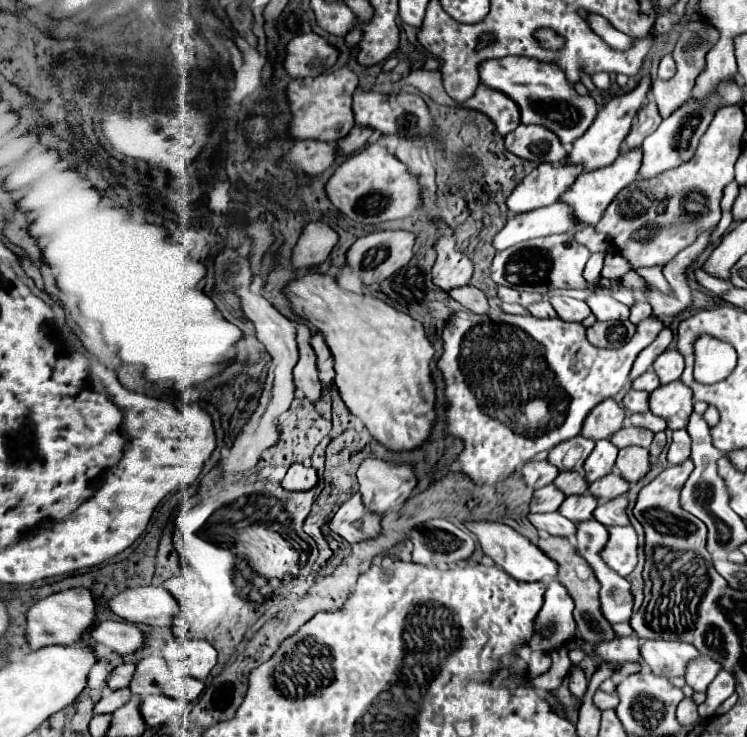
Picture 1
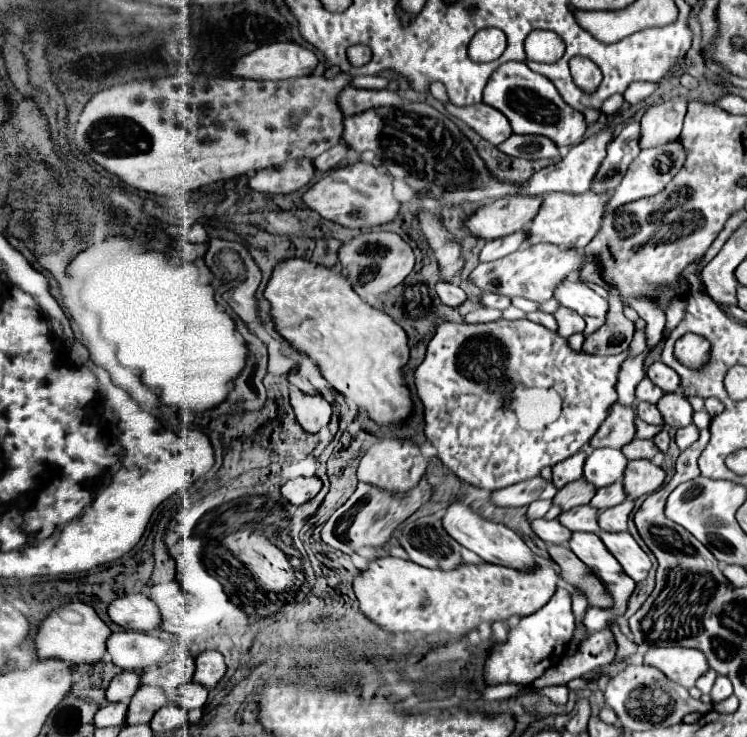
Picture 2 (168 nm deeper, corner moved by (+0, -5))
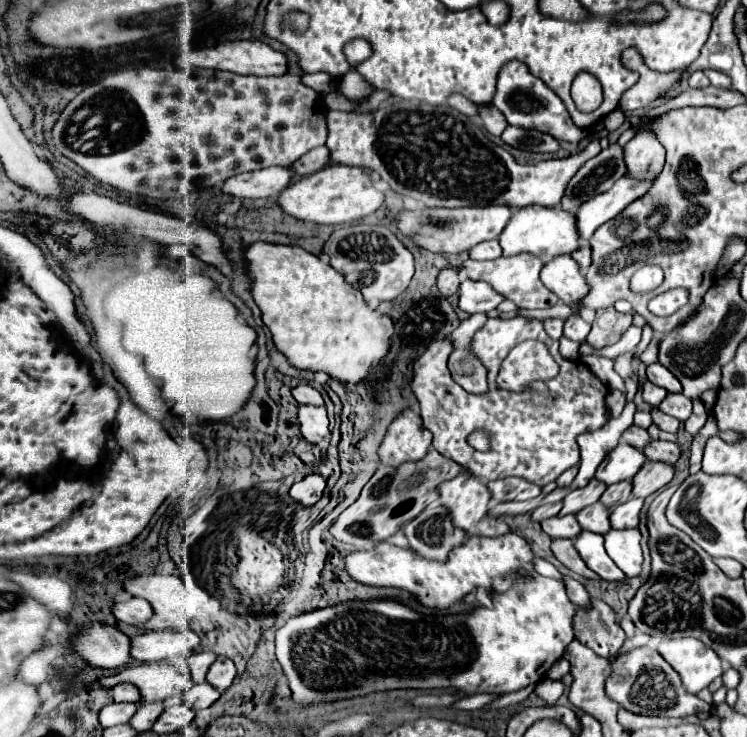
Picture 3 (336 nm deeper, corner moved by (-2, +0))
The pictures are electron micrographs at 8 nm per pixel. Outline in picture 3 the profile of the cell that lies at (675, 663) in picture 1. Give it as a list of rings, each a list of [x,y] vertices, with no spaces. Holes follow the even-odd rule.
[[[692,637],[662,641],[658,653],[676,669],[690,693],[706,689],[724,671],[720,657],[702,641]]]

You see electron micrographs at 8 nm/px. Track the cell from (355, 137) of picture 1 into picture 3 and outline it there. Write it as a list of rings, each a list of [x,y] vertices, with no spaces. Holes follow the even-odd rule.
[[[322,145],[322,147],[316,147],[316,149],[308,151],[304,157],[300,157],[292,165],[292,169],[298,175],[310,175],[310,173],[316,173],[316,171],[324,169],[328,163],[330,163],[330,153],[328,153],[328,147]]]

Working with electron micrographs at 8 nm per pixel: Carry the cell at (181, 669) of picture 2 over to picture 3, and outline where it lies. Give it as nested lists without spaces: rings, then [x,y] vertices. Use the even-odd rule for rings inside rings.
[[[202,651],[202,653],[190,655],[190,659],[188,659],[188,669],[190,669],[190,673],[192,673],[192,681],[194,681],[194,683],[202,683],[202,681],[204,681],[206,671],[208,671],[208,667],[214,663],[214,659],[216,659],[216,655],[210,653],[210,651]]]

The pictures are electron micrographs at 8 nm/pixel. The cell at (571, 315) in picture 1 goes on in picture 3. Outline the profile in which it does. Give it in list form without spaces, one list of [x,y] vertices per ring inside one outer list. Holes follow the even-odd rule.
[[[570,315],[566,321],[564,321],[564,335],[568,339],[574,339],[574,341],[582,341],[586,339],[590,331],[590,323],[586,323],[580,315]]]

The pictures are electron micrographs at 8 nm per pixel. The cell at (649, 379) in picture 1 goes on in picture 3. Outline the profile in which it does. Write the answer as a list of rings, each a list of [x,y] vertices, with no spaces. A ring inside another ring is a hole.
[[[644,381],[642,383],[642,395],[644,395],[646,403],[650,403],[652,407],[658,407],[660,401],[668,395],[668,391],[662,389],[662,387],[658,387],[658,385],[654,385],[652,381]]]

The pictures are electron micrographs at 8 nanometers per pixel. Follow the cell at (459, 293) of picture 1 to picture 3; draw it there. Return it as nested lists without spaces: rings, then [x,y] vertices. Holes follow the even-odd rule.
[[[444,269],[440,275],[438,275],[438,289],[444,297],[450,297],[454,293],[458,293],[458,287],[460,287],[460,273],[454,271],[454,269]]]

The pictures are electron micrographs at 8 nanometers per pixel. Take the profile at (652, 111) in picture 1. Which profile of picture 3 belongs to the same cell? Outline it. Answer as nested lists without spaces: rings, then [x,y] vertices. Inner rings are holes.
[[[610,143],[602,153],[588,161],[568,183],[568,189],[560,201],[560,207],[576,213],[576,209],[598,193],[608,191],[620,177],[626,175],[624,149],[618,143]]]

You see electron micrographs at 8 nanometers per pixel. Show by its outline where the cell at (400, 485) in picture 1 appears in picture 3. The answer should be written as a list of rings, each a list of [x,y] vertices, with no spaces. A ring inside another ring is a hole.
[[[406,409],[388,427],[378,449],[380,465],[402,465],[420,461],[432,447],[432,433],[422,425],[420,413]]]

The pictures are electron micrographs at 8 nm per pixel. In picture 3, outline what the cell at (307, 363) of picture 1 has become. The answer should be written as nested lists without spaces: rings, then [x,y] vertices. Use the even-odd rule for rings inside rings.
[[[300,405],[298,409],[300,431],[310,443],[318,443],[322,437],[328,435],[328,415],[326,407],[316,405]]]

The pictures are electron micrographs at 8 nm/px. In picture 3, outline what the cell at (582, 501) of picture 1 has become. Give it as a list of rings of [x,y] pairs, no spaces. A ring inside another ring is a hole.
[[[602,503],[590,505],[588,509],[582,509],[580,513],[576,513],[576,519],[580,521],[580,527],[592,533],[606,533],[610,529],[610,521],[608,521],[610,509],[604,507]]]

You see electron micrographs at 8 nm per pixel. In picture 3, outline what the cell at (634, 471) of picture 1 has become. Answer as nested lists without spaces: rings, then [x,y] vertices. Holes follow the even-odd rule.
[[[646,461],[632,479],[632,497],[646,499],[648,495],[656,493],[658,489],[666,487],[674,477],[674,467],[660,461]]]

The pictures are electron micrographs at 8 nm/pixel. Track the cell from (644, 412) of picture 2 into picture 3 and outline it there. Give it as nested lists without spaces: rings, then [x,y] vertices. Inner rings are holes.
[[[654,407],[654,409],[650,411],[650,415],[652,415],[654,425],[658,425],[662,431],[668,431],[668,433],[676,433],[676,431],[678,431],[680,421],[678,421],[678,419],[674,419],[674,417],[670,417],[670,415],[660,413],[660,409],[658,409],[658,407]]]

